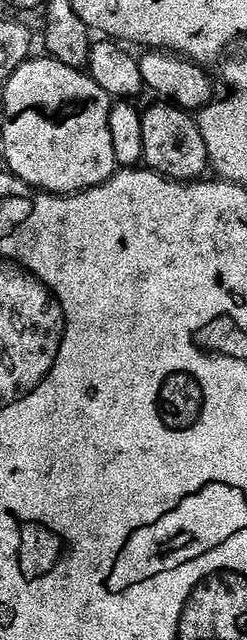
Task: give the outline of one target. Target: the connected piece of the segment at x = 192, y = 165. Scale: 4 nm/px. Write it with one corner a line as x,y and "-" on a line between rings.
158,100
155,106
142,110
144,124
145,165
175,180
198,180
205,170
211,169
208,156
208,144
204,144
204,132
200,132
198,119
189,110
171,104
166,100

